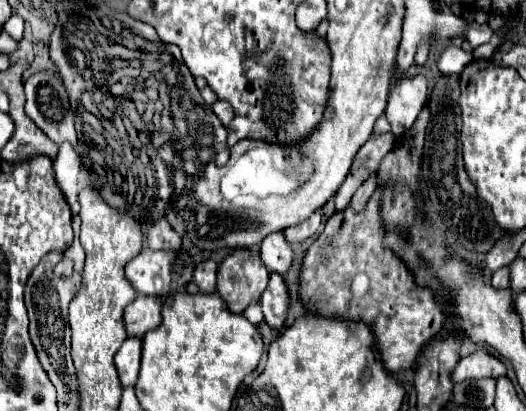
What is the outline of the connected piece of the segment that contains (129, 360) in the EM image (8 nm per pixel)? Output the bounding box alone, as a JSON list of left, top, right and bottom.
[114,337,142,387]

